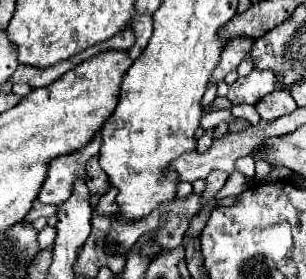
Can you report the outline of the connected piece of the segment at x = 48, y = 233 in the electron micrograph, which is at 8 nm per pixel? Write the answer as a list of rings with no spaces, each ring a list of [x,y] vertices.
[[[45,226],[45,228],[39,232],[39,244],[41,244],[41,248],[53,246],[53,242],[55,242],[55,236],[57,236],[55,228],[53,228],[53,226]]]

